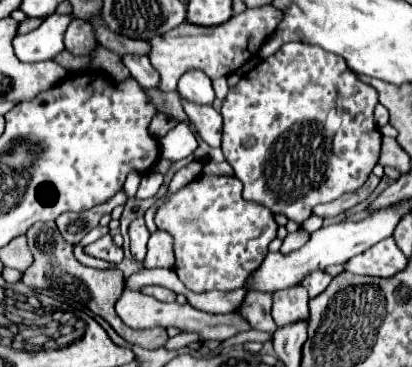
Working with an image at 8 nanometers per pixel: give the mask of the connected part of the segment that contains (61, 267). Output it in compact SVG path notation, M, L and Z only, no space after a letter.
M40 222L34 224L32 228L28 228L26 232L28 236L28 246L34 254L34 264L24 272L22 282L26 286L30 286L32 290L50 290L54 294L66 296L70 300L80 302L82 306L86 306L88 310L92 310L96 316L104 318L128 344L138 344L142 348L154 350L164 346L164 342L168 340L168 334L164 328L148 328L148 330L134 330L130 326L126 326L120 316L114 310L116 300L120 298L122 290L124 290L124 274L118 268L108 268L108 270L96 270L96 268L88 268L84 264L80 264L74 256L74 246L68 244L54 222Z

